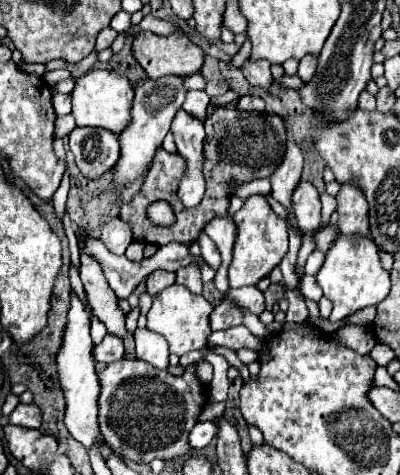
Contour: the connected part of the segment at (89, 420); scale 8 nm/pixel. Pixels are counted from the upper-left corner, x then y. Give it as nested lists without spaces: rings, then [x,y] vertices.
[[[72,295],[72,307],[68,313],[68,323],[66,323],[66,331],[64,331],[64,343],[62,349],[56,357],[58,361],[58,377],[60,377],[60,385],[66,397],[66,417],[64,423],[68,427],[68,431],[72,433],[72,437],[76,441],[80,441],[86,449],[92,447],[92,443],[102,441],[102,435],[98,431],[98,393],[100,393],[100,383],[96,379],[94,373],[94,359],[90,357],[92,353],[92,337],[90,337],[90,315],[86,313],[84,305],[80,303],[78,297]]]

